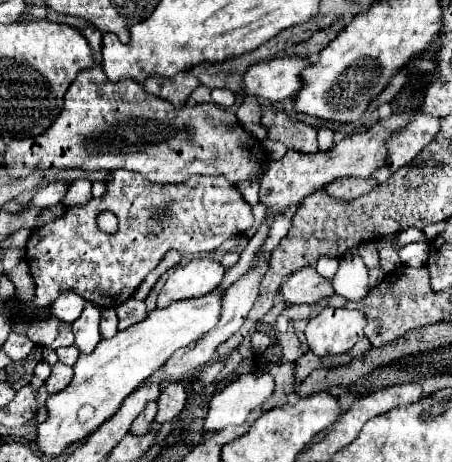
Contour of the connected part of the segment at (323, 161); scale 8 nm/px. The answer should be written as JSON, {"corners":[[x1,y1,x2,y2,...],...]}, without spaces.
{"corners":[[417,111,393,115,393,117,377,123,375,127,371,127,365,133,345,137,327,153,319,151,319,153,307,155,307,153,287,151,283,159,271,161,265,169,265,173,261,177,261,185,259,185,259,201,267,207,267,217,275,217,275,215,285,213,289,207,297,207,307,195,323,189,325,185,329,185,335,179,369,177,373,171,377,171,379,167,385,165,385,153,387,153,385,141,391,137,393,131,407,125,415,115,417,115]]}

